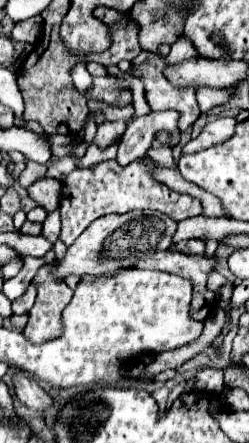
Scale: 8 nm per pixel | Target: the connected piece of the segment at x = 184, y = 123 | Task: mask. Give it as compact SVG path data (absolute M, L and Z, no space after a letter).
M158 61L158 75L144 77L146 101L152 111L166 111L166 109L178 111L180 113L178 129L186 131L200 117L198 103L194 99L194 89L174 89L172 85L168 85L168 81L164 81L162 75L164 65L166 65L164 61Z

